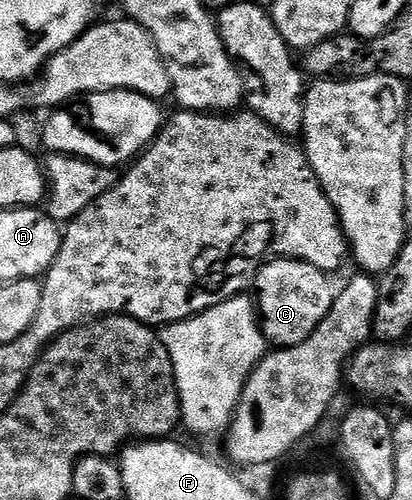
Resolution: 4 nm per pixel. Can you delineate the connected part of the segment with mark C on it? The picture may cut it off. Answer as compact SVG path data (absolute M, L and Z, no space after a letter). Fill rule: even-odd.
M269 258L256 275L254 303L258 308L258 326L269 344L297 347L305 343L318 325L332 312L334 286L325 272L300 259Z

